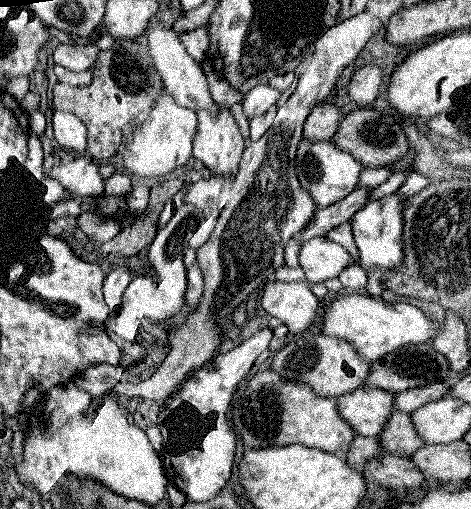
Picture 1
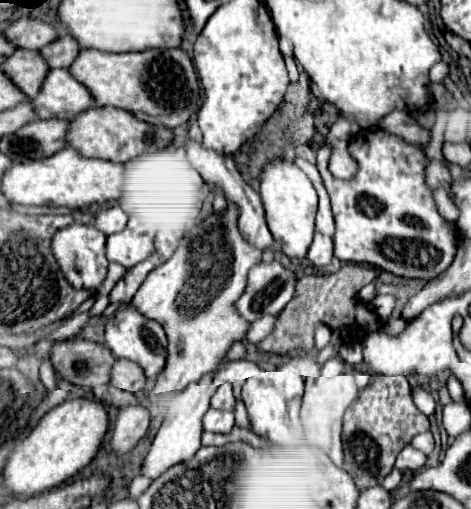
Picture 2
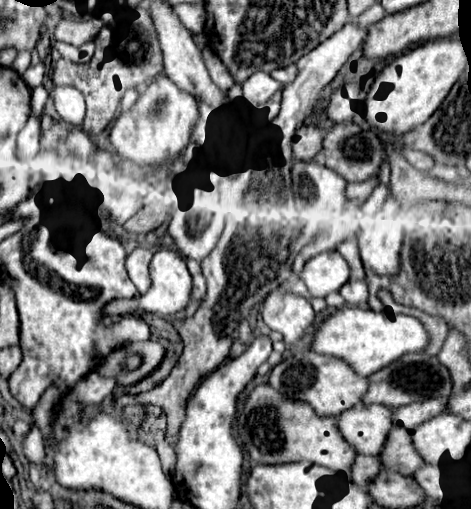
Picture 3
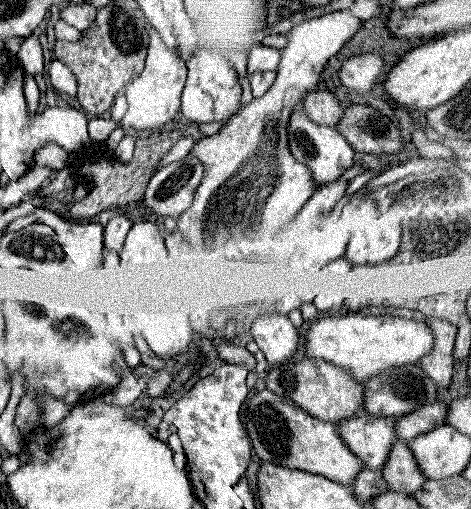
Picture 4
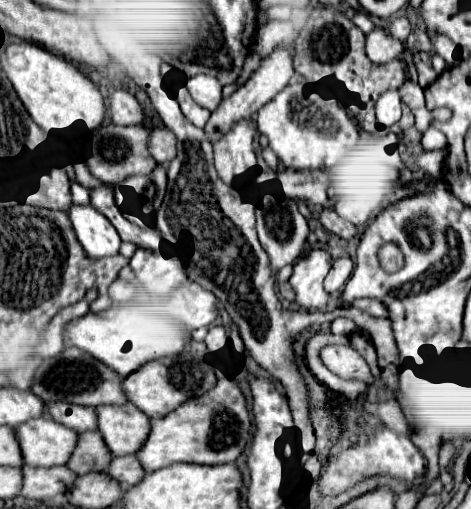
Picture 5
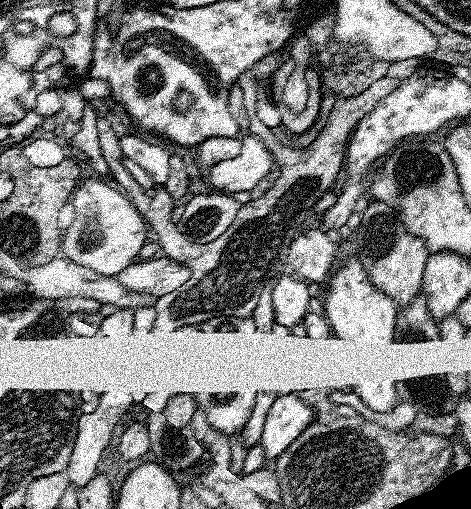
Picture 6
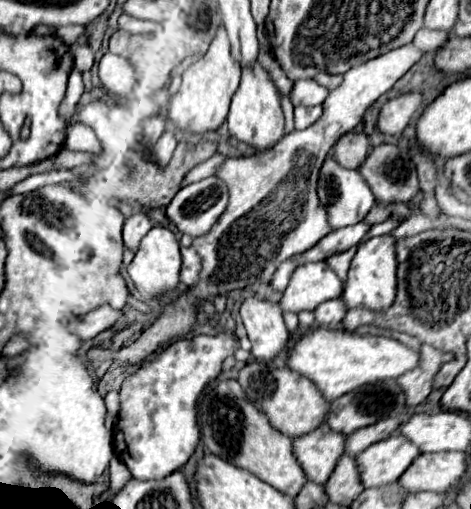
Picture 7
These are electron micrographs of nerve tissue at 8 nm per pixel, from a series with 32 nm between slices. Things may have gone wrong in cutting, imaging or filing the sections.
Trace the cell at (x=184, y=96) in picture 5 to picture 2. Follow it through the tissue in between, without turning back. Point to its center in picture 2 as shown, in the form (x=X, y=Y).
(x=222, y=399)

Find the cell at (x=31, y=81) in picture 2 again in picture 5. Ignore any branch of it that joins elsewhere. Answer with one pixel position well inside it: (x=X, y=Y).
(x=89, y=455)

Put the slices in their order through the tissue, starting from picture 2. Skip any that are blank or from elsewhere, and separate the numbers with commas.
2, 4, 7, 1, 3, 6, 5

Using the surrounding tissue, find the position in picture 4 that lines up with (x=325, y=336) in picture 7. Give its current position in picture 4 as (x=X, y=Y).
(x=330, y=319)

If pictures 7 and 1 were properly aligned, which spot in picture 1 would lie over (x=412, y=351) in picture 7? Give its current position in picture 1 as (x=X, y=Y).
(x=437, y=317)

